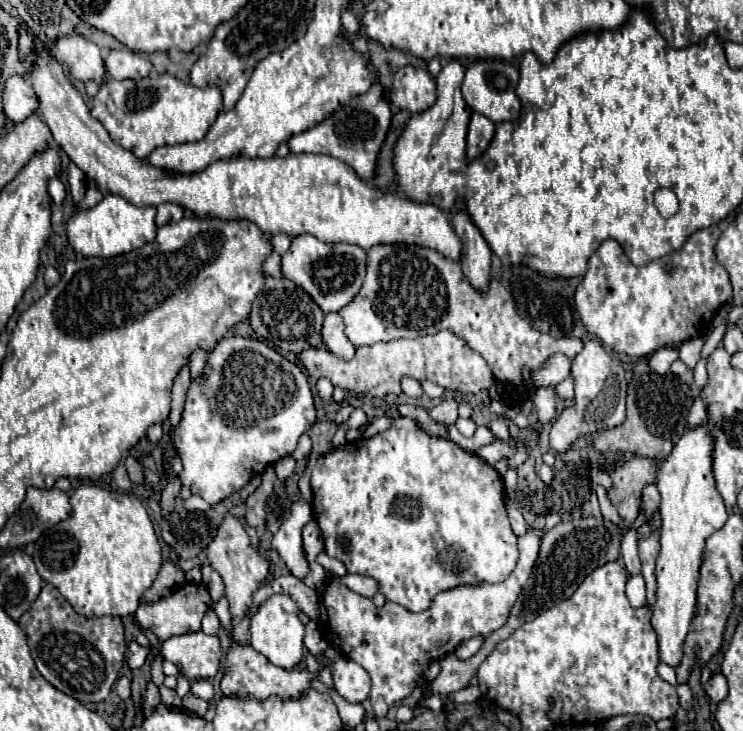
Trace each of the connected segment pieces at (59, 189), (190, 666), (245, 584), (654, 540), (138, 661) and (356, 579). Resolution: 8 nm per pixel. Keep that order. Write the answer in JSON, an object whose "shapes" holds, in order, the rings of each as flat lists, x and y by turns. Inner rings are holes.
{"shapes":[[[51,177,51,179,49,179,47,189,49,189,49,197,51,197,55,203,61,203,61,201,65,199,65,187,63,187,63,183,61,183,57,177]],[[203,631,171,637,161,645,163,659,175,663,187,679,209,679,219,671,221,647,219,639]],[[233,513,225,515,215,539,209,543,207,561,223,579,225,597,229,601,229,611,233,615,233,639,237,643,247,643,249,641,249,621,251,621,251,615,249,615,251,597,253,597,253,591,257,591,267,581,269,561,265,557,261,557,257,549,251,547,251,539,245,533,243,523,239,523,239,519]],[[655,515,653,535,645,541,639,541,639,557,641,557,641,563,643,563,641,575,647,581,647,601,649,601,649,605,655,603,655,575,653,575,653,571,655,571,657,553,659,553,659,515]],[[132,642,128,644,127,664,131,669,139,669,145,663,147,655,151,653,151,647,141,647,139,644,134,644,134,646,132,649]],[[345,575,341,577,341,581,355,593,363,595,363,597,373,597,377,593,377,581,373,581,373,577,361,577,361,575]]]}

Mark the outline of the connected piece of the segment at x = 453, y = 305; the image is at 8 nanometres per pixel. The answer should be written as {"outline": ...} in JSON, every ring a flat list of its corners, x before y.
{"outline":[[375,245,367,251,367,275,359,295,341,309,345,319,345,335,361,345,375,345,379,341,395,341,401,337,423,337,443,329,457,333,475,353,485,357,495,383,501,383,501,395,505,399,525,399,527,389,533,387,533,379,525,373,533,373,543,363,563,353,575,357,583,349,581,339,561,337,555,339,549,333,533,329,515,311,511,293,491,277,487,291,477,291,461,271,461,265,447,261,433,249,417,245]]}

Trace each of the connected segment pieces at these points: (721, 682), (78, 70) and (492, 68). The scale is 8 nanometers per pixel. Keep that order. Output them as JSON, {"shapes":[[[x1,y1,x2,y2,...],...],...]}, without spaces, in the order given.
{"shapes":[[[721,673,713,675,713,677,707,681,705,691,707,691,707,695,711,697,713,705,721,703,721,701,727,697,727,679,725,679]],[[69,35,65,39,51,41,49,51,75,79,95,81,97,85,105,83,105,63,95,43,83,39,81,35]],[[487,59,487,61,475,61,471,67,465,71,465,81,463,81,463,97,467,105,485,117,489,117,493,123,501,121,517,121,521,113,521,103,515,95,515,87,519,83,519,71,503,61,497,59]]]}

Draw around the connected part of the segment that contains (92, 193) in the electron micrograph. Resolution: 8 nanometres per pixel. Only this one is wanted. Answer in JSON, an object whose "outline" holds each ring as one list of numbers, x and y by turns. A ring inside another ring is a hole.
{"outline":[[89,187,89,189,87,189,87,193,85,193,85,197,83,197,83,199,81,199,81,203,79,203,79,209,89,209,89,207,97,205,101,199,103,199,101,191,99,191,97,187]]}

